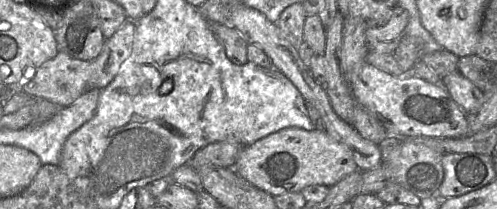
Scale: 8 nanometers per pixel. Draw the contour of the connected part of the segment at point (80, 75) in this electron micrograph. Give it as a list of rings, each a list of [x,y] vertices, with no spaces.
[[[127,20],[109,39],[97,58],[91,61],[75,59],[63,51],[33,70],[20,84],[20,89],[30,95],[47,99],[66,107],[91,89],[105,88],[116,76],[123,62],[131,55],[136,24]]]

